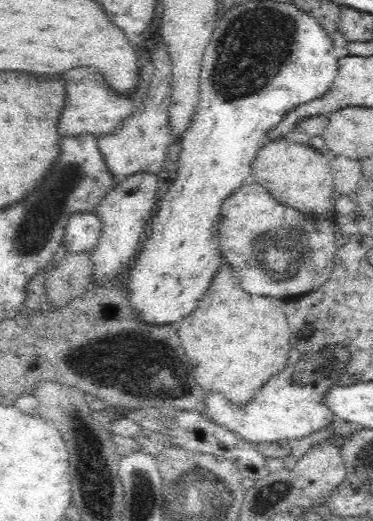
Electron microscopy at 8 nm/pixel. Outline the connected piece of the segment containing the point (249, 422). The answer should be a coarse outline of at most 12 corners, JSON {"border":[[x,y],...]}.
{"border":[[343,346],[303,354],[245,406],[205,393],[204,414],[257,446],[333,422],[325,394]]}

